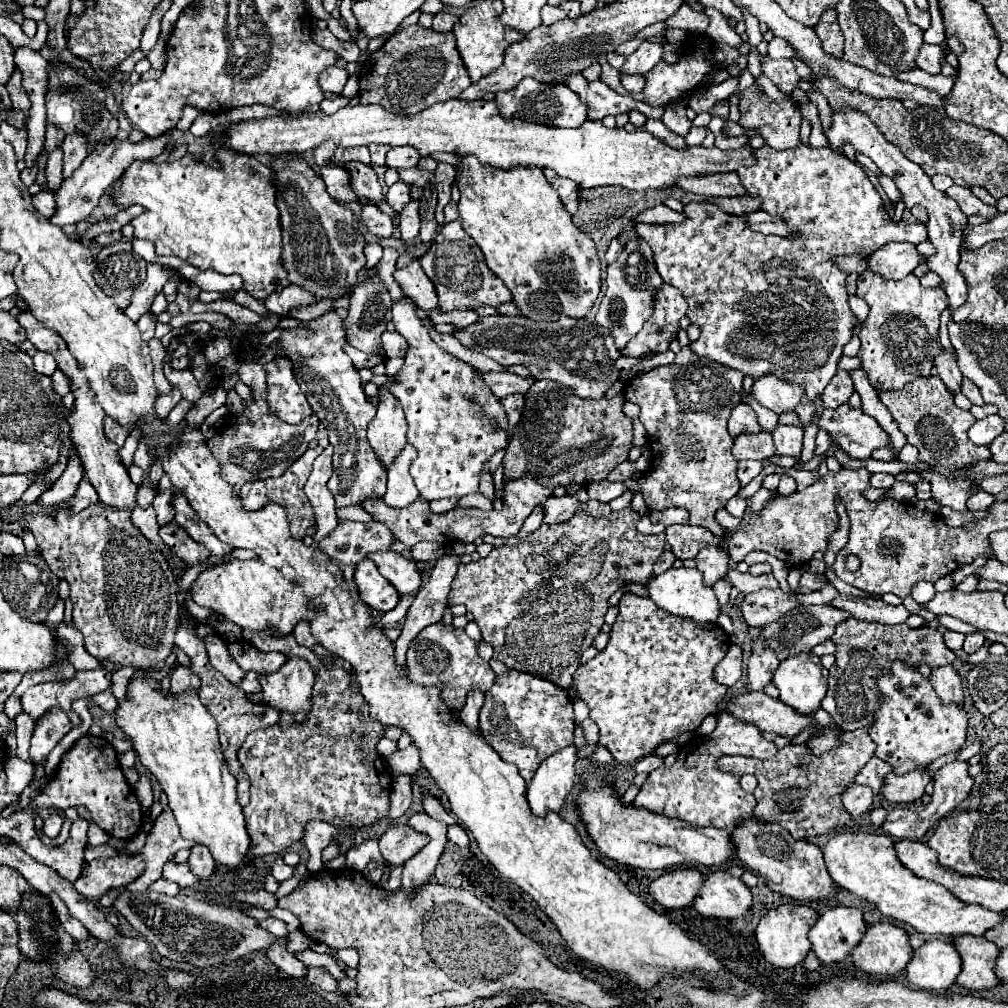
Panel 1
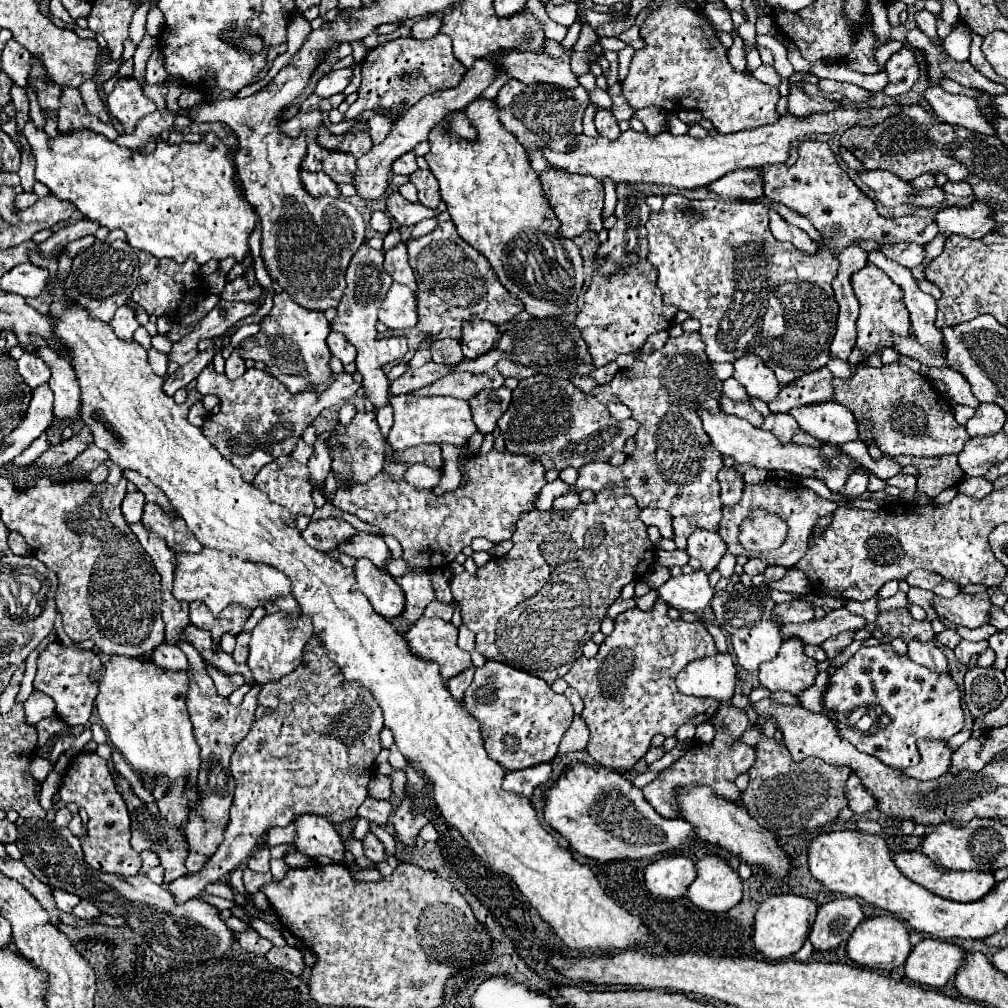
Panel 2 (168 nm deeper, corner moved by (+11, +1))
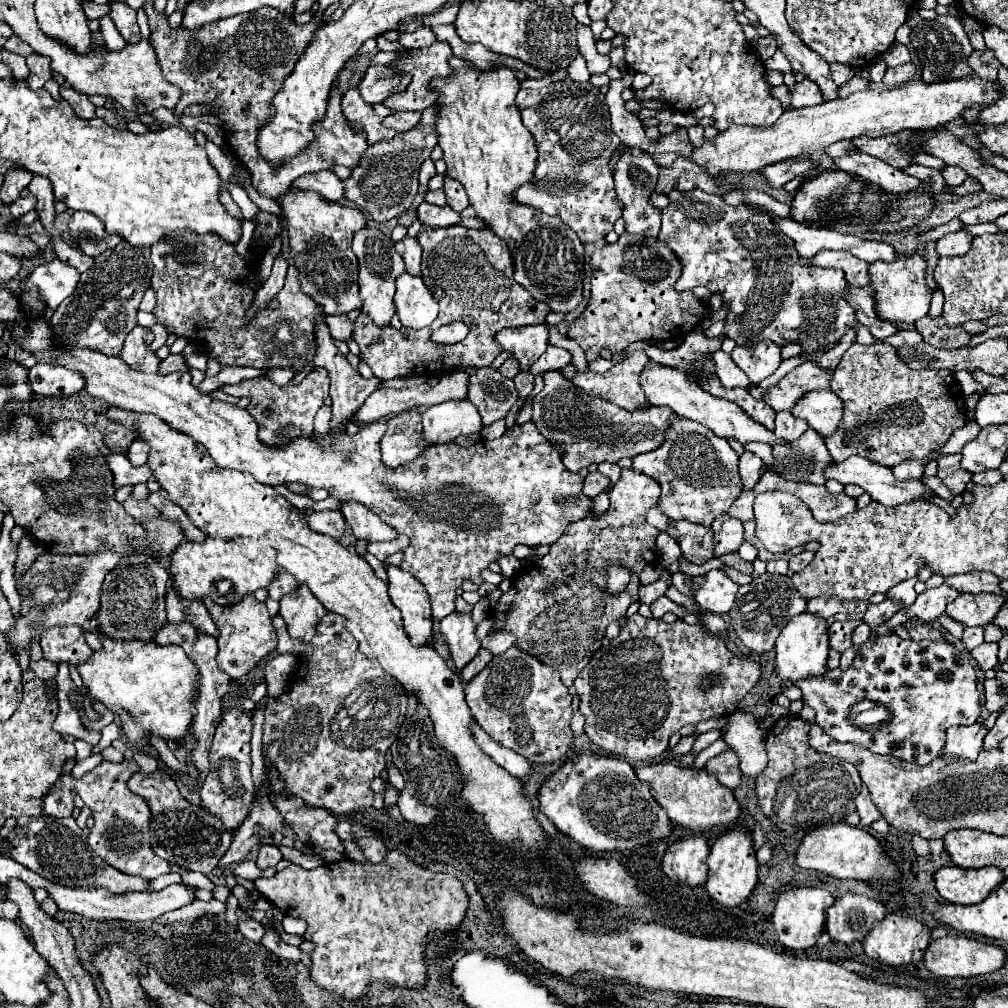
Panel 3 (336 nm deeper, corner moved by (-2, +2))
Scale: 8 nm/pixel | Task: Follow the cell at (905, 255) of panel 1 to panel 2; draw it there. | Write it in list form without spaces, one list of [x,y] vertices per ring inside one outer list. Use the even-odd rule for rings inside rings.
[[[895,243],[895,245],[883,245],[879,249],[883,255],[887,255],[887,259],[907,267],[907,269],[913,269],[917,265],[921,265],[921,261],[925,259],[925,253],[923,253],[923,247],[917,245],[917,243]]]

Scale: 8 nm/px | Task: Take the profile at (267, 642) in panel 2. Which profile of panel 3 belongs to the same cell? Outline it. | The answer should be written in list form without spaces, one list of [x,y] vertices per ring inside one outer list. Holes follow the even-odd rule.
[[[300,584],[296,594],[288,594],[288,598],[280,600],[280,614],[286,620],[292,638],[308,640],[316,632],[316,624],[326,610],[322,602],[304,584]]]

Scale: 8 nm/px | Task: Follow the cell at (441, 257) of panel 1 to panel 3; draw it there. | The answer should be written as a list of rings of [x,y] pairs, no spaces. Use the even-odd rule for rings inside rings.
[[[448,226],[448,228],[426,228],[418,234],[418,242],[424,248],[422,254],[422,280],[428,286],[428,290],[434,294],[434,298],[440,304],[440,314],[430,324],[428,328],[412,330],[412,328],[400,328],[394,330],[390,324],[388,326],[376,326],[368,314],[360,312],[360,316],[354,322],[354,332],[352,338],[360,346],[360,358],[372,368],[376,378],[390,380],[390,378],[402,378],[402,376],[444,376],[450,374],[456,368],[466,368],[466,366],[492,366],[494,358],[502,352],[500,346],[494,342],[496,332],[502,328],[514,328],[514,326],[526,326],[526,324],[544,324],[548,316],[548,304],[534,300],[528,290],[524,290],[514,278],[512,278],[512,258],[508,244],[492,234],[492,230],[470,230],[464,226]],[[454,320],[462,320],[470,332],[468,336],[452,346],[444,344],[434,344],[430,342],[430,334],[438,330],[444,324],[450,324]]]

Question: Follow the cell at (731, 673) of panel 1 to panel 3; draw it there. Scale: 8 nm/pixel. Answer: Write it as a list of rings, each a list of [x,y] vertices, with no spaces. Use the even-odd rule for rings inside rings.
[[[722,752],[708,760],[706,772],[716,776],[726,788],[736,788],[740,784],[740,768],[738,768],[738,756],[734,752]]]

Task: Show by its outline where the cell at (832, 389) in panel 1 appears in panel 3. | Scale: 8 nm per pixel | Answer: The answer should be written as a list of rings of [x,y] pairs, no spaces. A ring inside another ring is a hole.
[[[806,362],[798,368],[794,368],[790,374],[786,374],[782,380],[778,380],[776,386],[768,388],[762,396],[762,400],[774,408],[780,410],[792,410],[792,406],[810,390],[828,388],[832,380],[830,370],[822,370],[814,362]]]

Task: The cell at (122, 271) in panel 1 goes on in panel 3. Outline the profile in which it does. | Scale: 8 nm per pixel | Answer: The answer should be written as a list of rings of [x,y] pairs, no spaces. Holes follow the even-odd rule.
[[[120,242],[116,248],[96,256],[92,270],[80,276],[76,292],[48,318],[54,346],[70,350],[90,348],[106,356],[118,356],[124,338],[134,326],[138,326],[136,312],[144,290],[150,286],[153,267],[150,248],[136,248],[128,242]]]

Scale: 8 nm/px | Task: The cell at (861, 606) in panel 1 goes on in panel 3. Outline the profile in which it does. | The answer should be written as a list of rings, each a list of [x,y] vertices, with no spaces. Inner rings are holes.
[[[960,594],[946,606],[946,614],[964,626],[986,626],[1002,608],[1002,594]]]

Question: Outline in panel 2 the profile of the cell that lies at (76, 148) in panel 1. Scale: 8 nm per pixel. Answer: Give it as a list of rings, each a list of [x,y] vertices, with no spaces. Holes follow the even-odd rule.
[[[65,89],[61,95],[61,109],[59,109],[59,133],[71,133],[71,131],[81,131],[81,129],[91,129],[95,133],[105,135],[107,139],[115,139],[115,135],[119,135],[115,131],[115,127],[109,127],[105,123],[101,123],[95,115],[91,115],[85,105],[83,99],[79,95],[79,89]]]

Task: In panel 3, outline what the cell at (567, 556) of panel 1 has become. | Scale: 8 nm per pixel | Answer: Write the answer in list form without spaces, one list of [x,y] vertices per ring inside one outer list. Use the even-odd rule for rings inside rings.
[[[632,468],[622,470],[620,480],[610,490],[610,508],[602,518],[594,518],[594,514],[588,514],[584,520],[572,522],[564,530],[564,534],[558,538],[558,542],[550,546],[550,554],[546,554],[540,562],[532,566],[524,566],[518,572],[518,576],[512,582],[512,588],[506,594],[502,594],[502,598],[498,600],[498,606],[492,610],[492,618],[494,618],[492,632],[498,632],[498,630],[512,632],[518,638],[516,646],[520,650],[540,658],[540,662],[548,666],[556,666],[562,674],[562,682],[566,686],[572,686],[578,672],[590,662],[592,654],[600,648],[606,626],[618,618],[624,618],[628,606],[632,602],[638,602],[638,588],[640,588],[638,572],[650,560],[656,558],[656,536],[660,534],[654,526],[646,522],[646,512],[654,508],[658,500],[660,500],[660,484],[654,478],[648,478],[646,474],[640,474]],[[612,562],[620,562],[622,566],[632,570],[632,580],[628,588],[616,596],[610,596],[606,592],[604,566]],[[548,580],[556,580],[554,594],[546,594]]]

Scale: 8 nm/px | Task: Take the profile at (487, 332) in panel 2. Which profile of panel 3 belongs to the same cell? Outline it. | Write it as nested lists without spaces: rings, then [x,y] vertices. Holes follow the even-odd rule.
[[[548,324],[522,326],[522,328],[504,328],[496,334],[496,342],[514,354],[520,362],[520,372],[528,372],[530,366],[546,352],[548,346]]]

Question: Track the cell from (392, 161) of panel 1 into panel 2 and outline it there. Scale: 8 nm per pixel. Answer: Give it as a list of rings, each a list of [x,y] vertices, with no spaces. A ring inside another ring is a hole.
[[[409,151],[407,155],[401,155],[393,163],[393,173],[397,173],[397,175],[411,175],[415,169],[417,169],[417,165],[415,165],[415,153],[413,151]]]

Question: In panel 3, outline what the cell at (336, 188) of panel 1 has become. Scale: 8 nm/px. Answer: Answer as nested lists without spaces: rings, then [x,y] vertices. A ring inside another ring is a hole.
[[[330,170],[304,174],[304,176],[300,176],[300,178],[296,178],[292,182],[292,188],[316,192],[324,200],[328,200],[328,202],[336,202],[336,200],[340,200],[344,196],[344,184],[342,184],[342,180],[334,172],[330,172]]]

